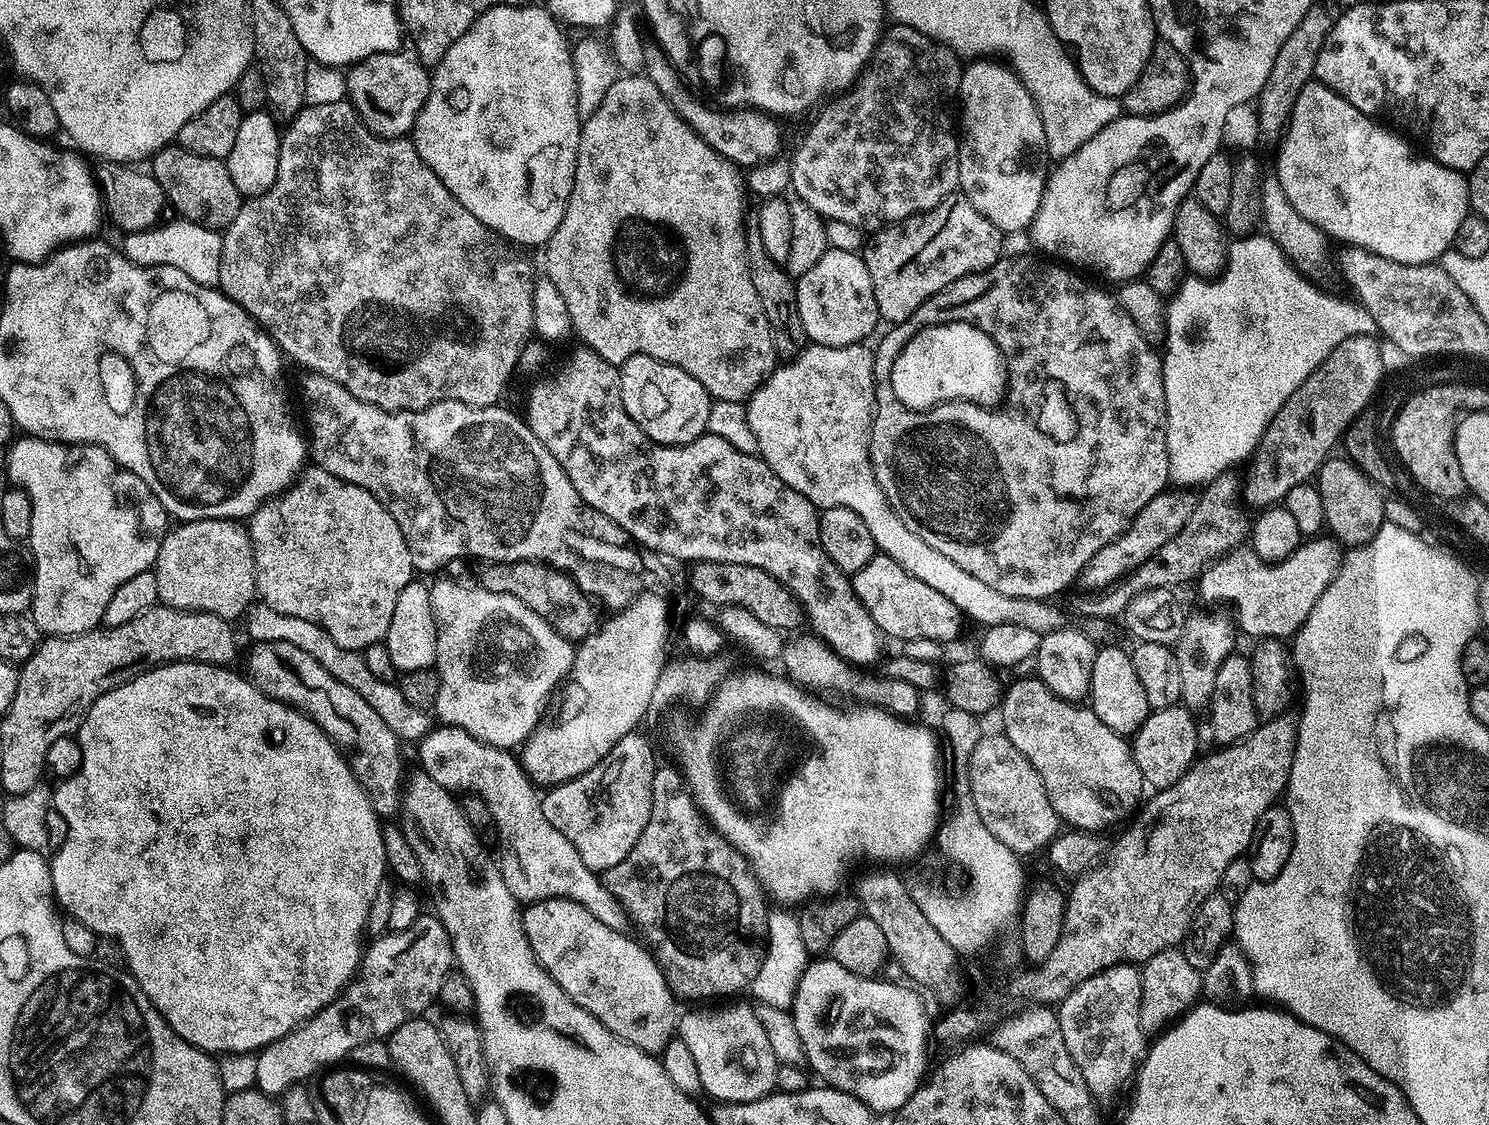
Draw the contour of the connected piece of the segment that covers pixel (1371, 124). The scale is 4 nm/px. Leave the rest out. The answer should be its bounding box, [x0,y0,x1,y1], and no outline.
[1275,82,1470,264]

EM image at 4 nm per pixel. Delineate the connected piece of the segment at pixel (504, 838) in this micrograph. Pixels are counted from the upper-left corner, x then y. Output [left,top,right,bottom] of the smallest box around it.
[418,726,629,932]

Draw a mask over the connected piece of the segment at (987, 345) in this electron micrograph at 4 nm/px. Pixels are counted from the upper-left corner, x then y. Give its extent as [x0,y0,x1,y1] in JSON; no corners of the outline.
[891,323,1007,411]

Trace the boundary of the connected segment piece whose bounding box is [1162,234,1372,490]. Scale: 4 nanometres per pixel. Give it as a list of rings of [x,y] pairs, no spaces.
[[[1253,234],[1233,239],[1229,243],[1227,265],[1215,278],[1189,275],[1180,283],[1180,287],[1171,293],[1166,304],[1168,326],[1166,339],[1162,345],[1162,367],[1164,369],[1166,410],[1168,411],[1168,474],[1173,485],[1184,490],[1196,486],[1192,484],[1211,485],[1213,478],[1236,466],[1232,464],[1238,463],[1239,460],[1247,461],[1260,445],[1268,423],[1272,421],[1274,414],[1278,414],[1278,410],[1286,402],[1286,398],[1290,398],[1293,388],[1300,380],[1303,380],[1305,372],[1308,372],[1309,369],[1312,370],[1312,365],[1316,364],[1320,357],[1326,359],[1328,350],[1332,348],[1332,344],[1336,344],[1337,340],[1343,340],[1358,331],[1367,331],[1368,328],[1372,328],[1368,311],[1360,307],[1359,303],[1353,302],[1351,299],[1349,299],[1350,301],[1338,300],[1334,296],[1327,296],[1326,293],[1319,292],[1308,280],[1311,279],[1293,265],[1292,261],[1285,256],[1284,251],[1267,234]]]

